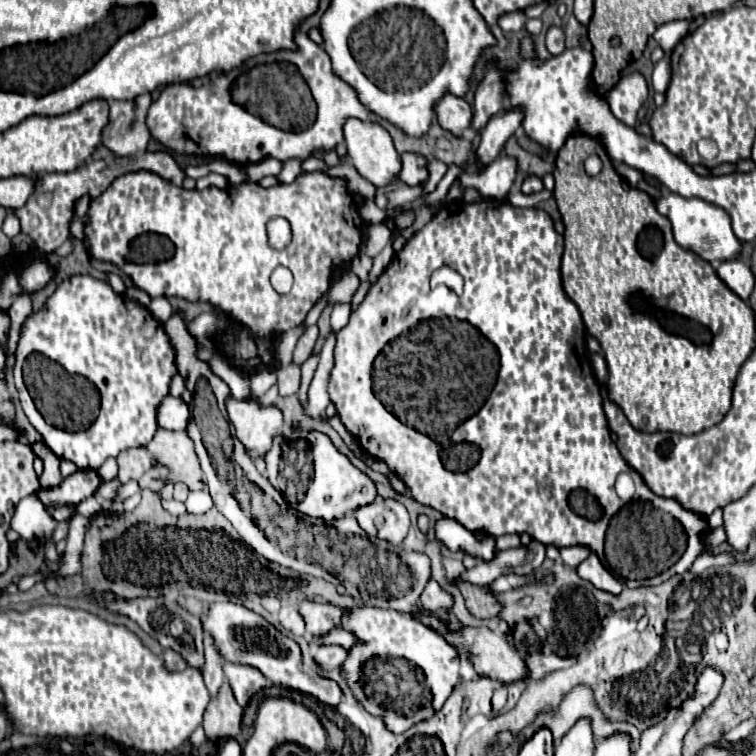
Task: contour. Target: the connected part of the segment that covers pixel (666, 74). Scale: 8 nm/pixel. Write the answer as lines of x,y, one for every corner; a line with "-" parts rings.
662,59
662,61
658,61
656,67
654,67
652,87
654,87
654,91
664,93
666,87
668,87
668,83
670,83
670,63
668,63
668,59

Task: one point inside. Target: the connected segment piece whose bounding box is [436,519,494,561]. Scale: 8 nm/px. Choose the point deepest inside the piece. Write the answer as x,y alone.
454,536

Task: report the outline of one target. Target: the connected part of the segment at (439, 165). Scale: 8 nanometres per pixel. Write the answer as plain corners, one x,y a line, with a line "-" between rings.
430,157
428,159
428,173
430,173
430,189
434,189
434,185
442,179
442,175
446,173
446,165
436,159
436,157

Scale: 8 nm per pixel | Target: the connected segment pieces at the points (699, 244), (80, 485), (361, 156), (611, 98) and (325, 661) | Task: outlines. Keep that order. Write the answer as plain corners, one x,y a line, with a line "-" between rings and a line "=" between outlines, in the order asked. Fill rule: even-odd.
676,193
660,195
658,199
654,199
654,203
656,203
656,209
670,219
672,229
674,229
674,239
678,241
678,245
694,251
696,255
700,255
702,259
706,259
712,265
738,257
742,243
734,235
734,231
730,227
730,217
726,215
726,211
718,209
716,205
706,203
704,199
698,199
698,197
686,199
=
84,469
66,477
60,487
40,489
38,495
46,509
56,509
58,505
78,505
86,497
94,495
100,485
102,485
100,475
94,469
=
350,117
344,123
344,141
346,141
346,147
348,147
350,161
358,169
358,173
362,177
366,177
376,187
384,187
390,181
396,181
396,175
398,175
398,153
396,153
396,149
392,145
390,133
382,125
=
640,73
624,75
616,85
616,89
612,89
606,95
612,115
628,127
636,125
638,109
644,105
646,97
648,97
648,85
=
318,645
312,649
312,653
314,659
328,671
342,665
344,659
348,657
348,651
342,645

